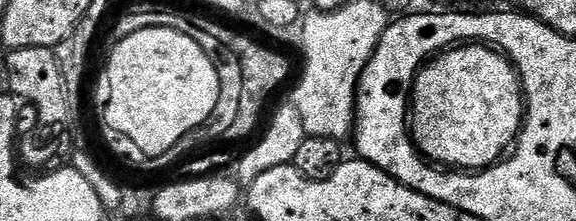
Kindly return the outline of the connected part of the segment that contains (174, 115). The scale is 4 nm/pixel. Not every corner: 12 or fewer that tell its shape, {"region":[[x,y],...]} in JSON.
{"region":[[175,29],[109,55],[109,123],[151,159],[213,116],[216,65]]}

